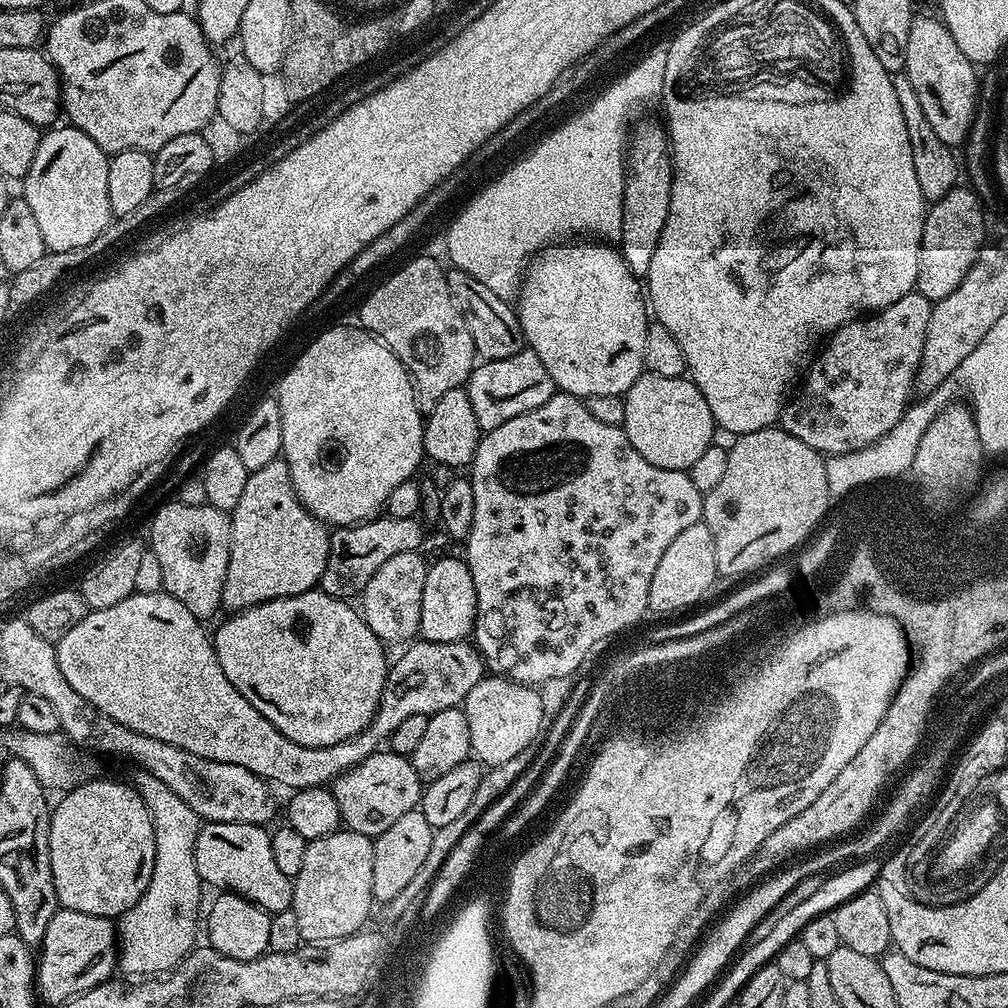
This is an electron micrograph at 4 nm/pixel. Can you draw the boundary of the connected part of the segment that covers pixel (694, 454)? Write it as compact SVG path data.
M645 371L623 397L626 406L626 418L622 425L624 433L626 438L630 438L630 446L634 446L634 450L638 450L638 454L642 454L646 462L662 466L662 470L687 472L707 448L713 447L712 435L717 426L710 414L710 406L706 406L706 398L702 398L698 386L691 379L684 376L662 378L662 374Z

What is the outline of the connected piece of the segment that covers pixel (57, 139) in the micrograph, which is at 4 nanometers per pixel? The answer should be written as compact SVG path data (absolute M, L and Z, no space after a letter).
M52 126L41 135L38 151L34 154L34 162L30 162L30 170L22 181L22 199L30 206L38 227L42 229L42 242L48 252L65 252L78 250L78 246L86 246L106 230L106 226L114 219L110 210L110 193L106 174L108 173L109 153L100 149L94 138L86 138L82 130L71 126Z

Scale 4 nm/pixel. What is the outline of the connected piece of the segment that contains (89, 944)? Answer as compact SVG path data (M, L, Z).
M60 908L50 918L50 926L46 926L44 941L38 946L38 963L36 966L36 991L39 999L52 1006L58 1006L71 996L78 996L81 992L88 992L94 986L113 979L112 971L118 968L118 928L107 916L82 914L78 910Z

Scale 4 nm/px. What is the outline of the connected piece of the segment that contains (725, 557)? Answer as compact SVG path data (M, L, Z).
M779 426L754 430L750 434L739 436L734 448L728 450L726 471L718 486L703 493L702 523L708 527L714 538L714 562L721 577L747 577L749 574L759 573L773 562L784 558L779 556L794 551L816 527L816 531L821 527L822 521L830 512L824 461L825 457L821 453L806 446L806 442L798 442L794 434L785 432Z

